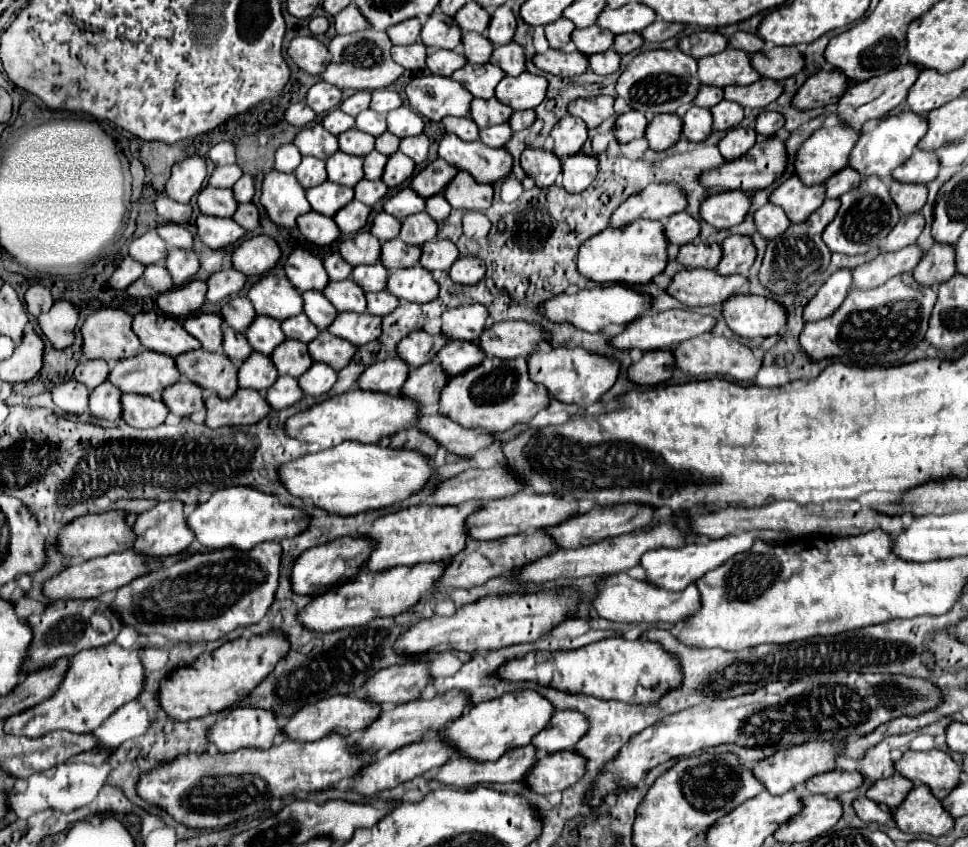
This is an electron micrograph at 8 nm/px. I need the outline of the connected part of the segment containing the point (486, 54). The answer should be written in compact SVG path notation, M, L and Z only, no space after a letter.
M463 33L461 43L463 43L463 57L467 57L469 63L483 65L489 61L493 53L493 43L479 33Z

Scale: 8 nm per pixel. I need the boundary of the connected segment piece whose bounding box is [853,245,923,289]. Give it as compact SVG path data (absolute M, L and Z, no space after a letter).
M909 245L907 249L901 249L895 253L877 255L873 261L863 263L853 269L853 287L857 287L857 289L879 287L889 277L913 271L921 257L923 257L923 253L917 245Z

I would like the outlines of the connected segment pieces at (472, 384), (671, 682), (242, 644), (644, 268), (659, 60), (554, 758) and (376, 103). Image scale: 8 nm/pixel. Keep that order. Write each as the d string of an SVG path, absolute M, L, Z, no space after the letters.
M487 357L477 367L449 377L439 397L439 413L451 417L465 429L501 433L511 429L515 423L529 423L543 407L547 407L547 403L547 389L543 385L533 383L527 375L527 357Z
M609 637L591 645L585 645L581 649L573 649L573 651L533 651L527 653L521 659L511 659L507 663L503 663L495 675L503 681L535 681L539 685L551 685L557 691L563 693L583 693L583 695L591 695L591 697L599 697L599 699L615 699L615 701L623 701L623 703L657 703L669 689L677 687L681 683L681 669L679 669L679 661L663 651L663 647L659 643L651 643L645 639L637 639L637 641L627 641L623 637Z
M269 631L265 635L251 635L227 641L219 649L199 655L195 663L179 667L161 679L159 683L161 707L171 719L189 721L235 705L237 701L245 699L251 693L251 689L273 671L277 661L281 661L287 655L289 643L283 639L285 639L283 633Z
M635 221L627 229L605 229L587 239L577 255L577 271L597 283L645 285L667 265L667 239L661 221Z
M677 49L665 51L643 51L639 53L631 65L621 73L615 91L619 97L627 101L627 105L641 113L675 113L681 105L691 105L699 91L701 83L697 79L697 61Z
M575 751L567 753L543 753L537 757L531 771L525 775L525 785L539 793L549 795L553 791L563 791L585 773L585 759Z
M377 89L373 93L373 99L371 99L371 109L377 111L377 113L389 113L391 109L403 105L401 97L395 93L395 91L389 91L389 89Z

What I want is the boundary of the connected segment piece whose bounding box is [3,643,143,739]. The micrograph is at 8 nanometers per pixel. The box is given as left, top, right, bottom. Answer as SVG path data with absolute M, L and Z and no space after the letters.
M117 643L103 649L87 649L69 661L61 687L39 705L11 715L3 721L5 735L23 735L29 739L43 737L51 731L93 733L115 709L139 697L143 689L143 665L139 661L139 647L123 649Z

